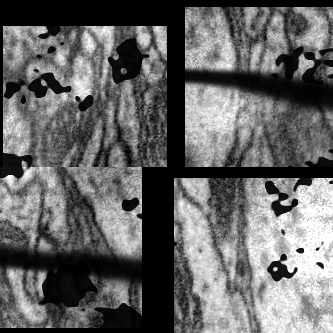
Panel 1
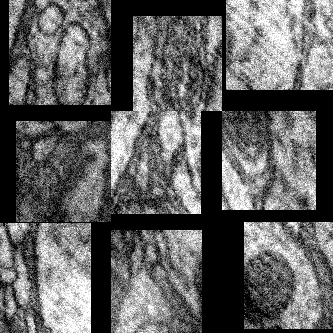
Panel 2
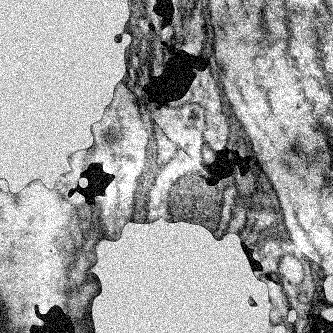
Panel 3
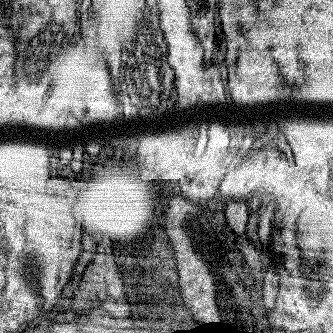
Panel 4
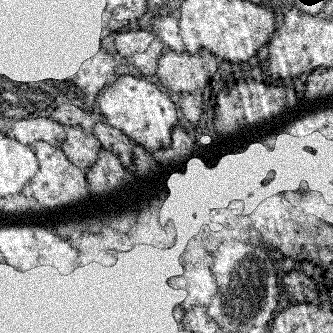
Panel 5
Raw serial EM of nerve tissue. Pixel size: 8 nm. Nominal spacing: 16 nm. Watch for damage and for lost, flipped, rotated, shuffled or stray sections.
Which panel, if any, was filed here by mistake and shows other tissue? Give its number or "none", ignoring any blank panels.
5

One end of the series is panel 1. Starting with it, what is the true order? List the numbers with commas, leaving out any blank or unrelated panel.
1, 4, 2, 3

